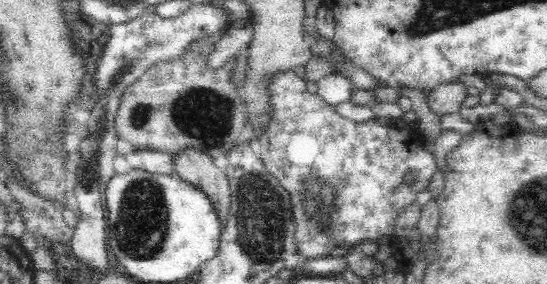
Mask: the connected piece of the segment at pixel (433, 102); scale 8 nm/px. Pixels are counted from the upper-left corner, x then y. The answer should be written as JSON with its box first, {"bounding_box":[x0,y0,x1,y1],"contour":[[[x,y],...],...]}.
{"bounding_box":[427,82,467,116],"contour":[[[460,82],[446,83],[437,86],[427,95],[428,106],[433,113],[442,116],[452,113],[459,113],[463,107],[463,101],[467,97],[467,86]]]}

